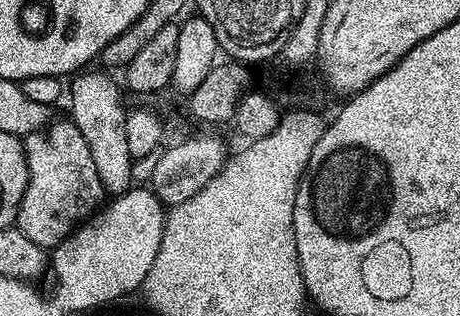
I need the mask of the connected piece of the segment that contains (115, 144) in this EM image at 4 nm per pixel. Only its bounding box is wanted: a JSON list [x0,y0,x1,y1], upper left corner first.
[68,72,135,195]

